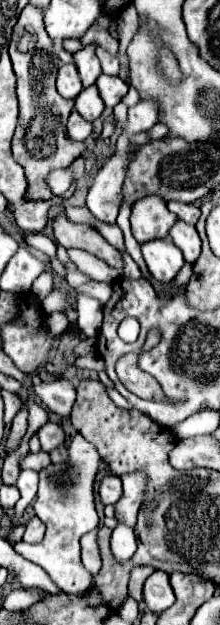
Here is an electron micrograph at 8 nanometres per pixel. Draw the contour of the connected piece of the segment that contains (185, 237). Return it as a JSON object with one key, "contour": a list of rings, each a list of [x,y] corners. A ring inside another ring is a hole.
{"contour":[[[178,220],[170,228],[170,238],[182,250],[186,262],[196,262],[196,258],[200,256],[200,236],[194,226]]]}

